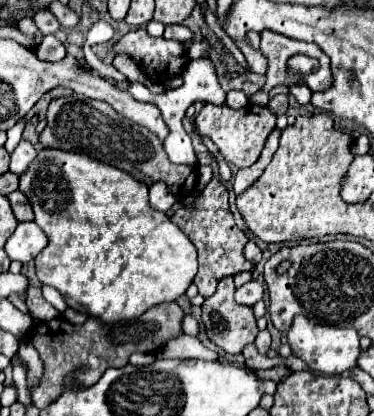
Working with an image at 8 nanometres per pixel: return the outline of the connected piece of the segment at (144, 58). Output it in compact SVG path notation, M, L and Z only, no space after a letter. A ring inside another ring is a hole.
M142 28L128 32L112 48L116 54L124 52L134 58L154 82L164 82L176 76L186 62L186 50L182 42L152 38Z

